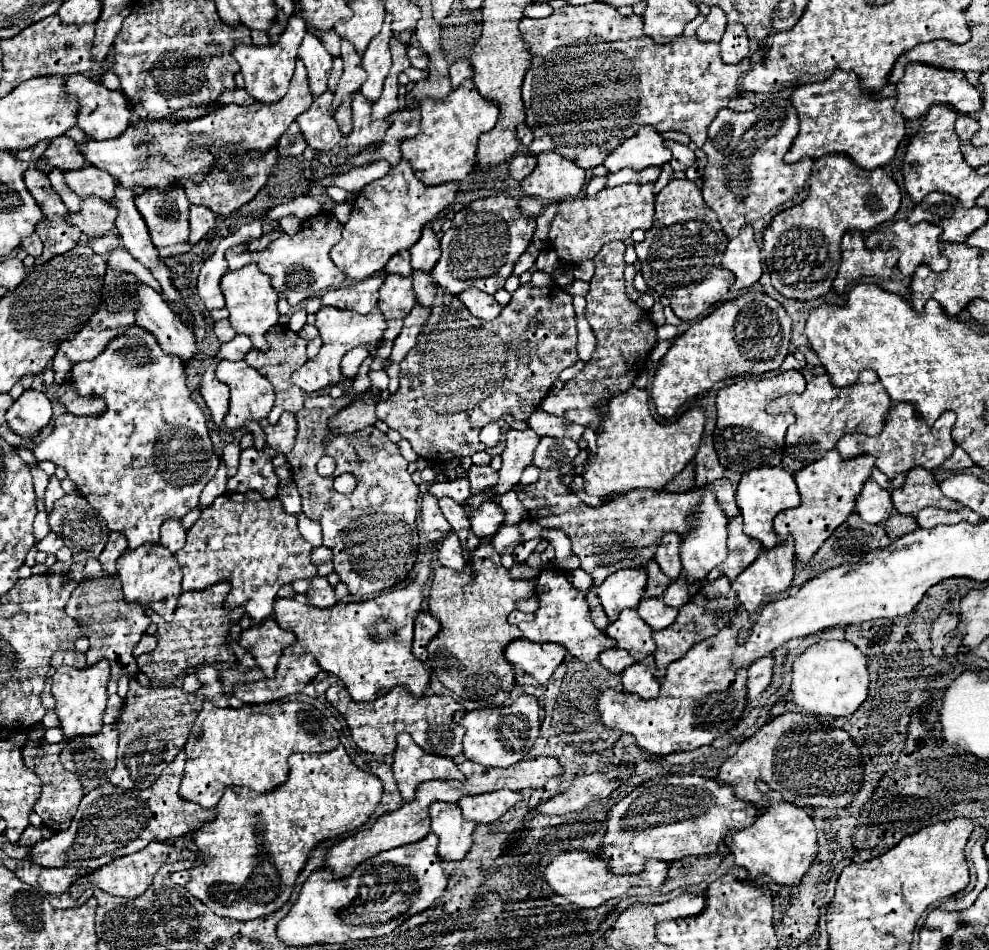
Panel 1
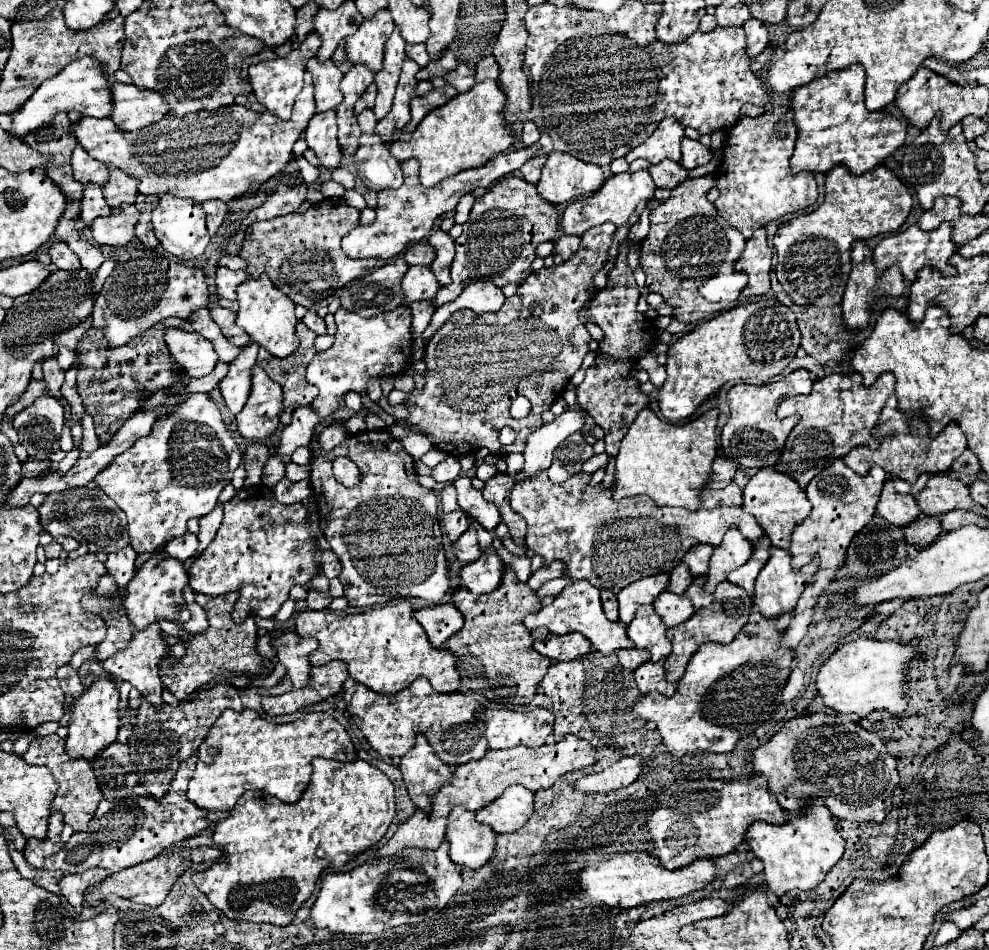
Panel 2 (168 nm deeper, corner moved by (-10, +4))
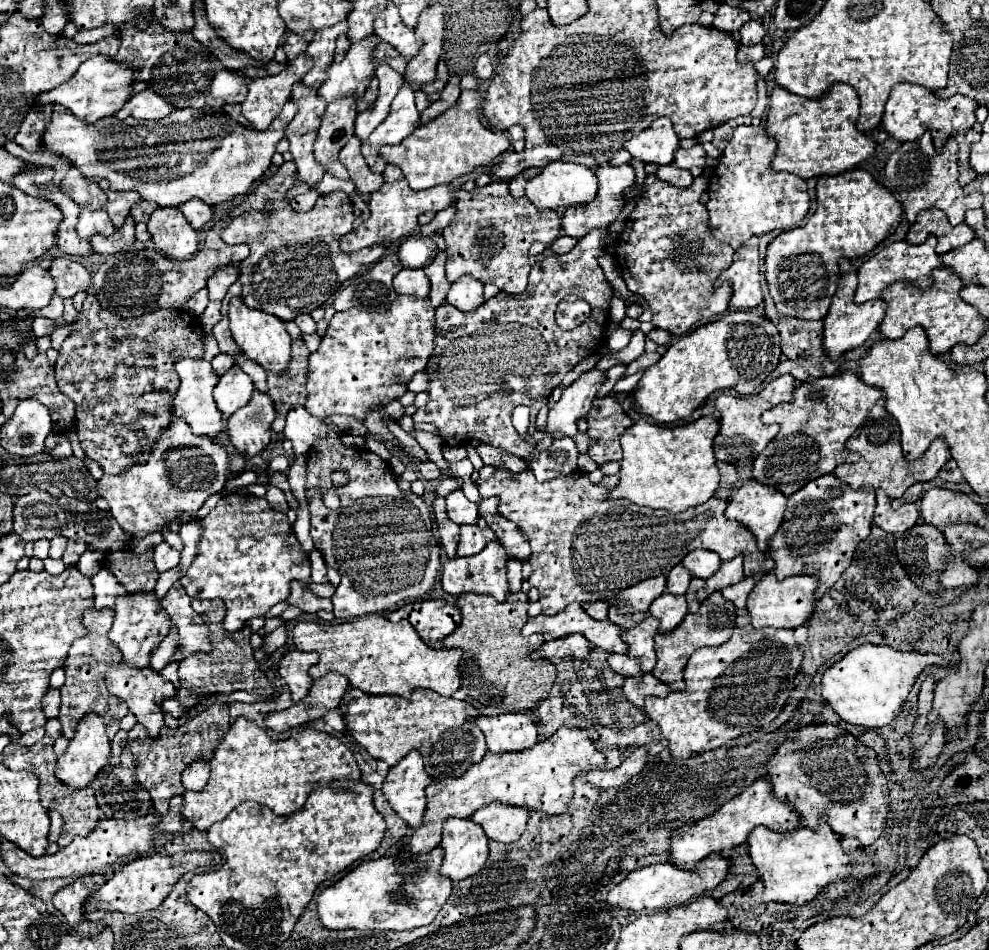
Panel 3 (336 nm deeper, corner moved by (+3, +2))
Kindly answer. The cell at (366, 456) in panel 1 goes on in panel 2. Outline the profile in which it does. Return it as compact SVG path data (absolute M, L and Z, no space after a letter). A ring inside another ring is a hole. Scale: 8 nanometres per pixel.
M366 431L352 435L342 447L336 447L330 453L314 451L310 461L310 483L324 537L342 563L342 573L338 575L338 579L344 585L344 597L348 599L350 607L372 607L392 599L408 597L420 597L430 603L440 603L448 593L450 583L446 567L448 563L442 547L442 531L438 525L438 499L434 491L418 485L412 457L388 431ZM340 453L348 455L362 471L362 481L354 489L340 485L332 475L332 457Z

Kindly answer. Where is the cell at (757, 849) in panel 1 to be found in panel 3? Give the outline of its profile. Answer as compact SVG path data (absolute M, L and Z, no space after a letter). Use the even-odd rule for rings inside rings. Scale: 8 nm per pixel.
M825 817L819 819L817 829L799 827L797 831L777 833L767 827L755 827L749 837L749 855L765 883L765 901L779 901L791 905L809 903L827 883L845 879L851 873L847 855L839 845L839 837L831 831Z

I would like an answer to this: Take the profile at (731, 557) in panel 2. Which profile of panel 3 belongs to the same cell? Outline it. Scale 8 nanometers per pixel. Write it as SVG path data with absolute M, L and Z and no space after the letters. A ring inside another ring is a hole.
M737 555L733 557L731 561L721 561L721 567L717 571L717 575L711 575L707 581L705 581L705 587L707 589L701 589L697 591L697 599L703 601L707 599L713 591L721 591L723 587L727 585L735 585L737 581L743 579L743 555Z

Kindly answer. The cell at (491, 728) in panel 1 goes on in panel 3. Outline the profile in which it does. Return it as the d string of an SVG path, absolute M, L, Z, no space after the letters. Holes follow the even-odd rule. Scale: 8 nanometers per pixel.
M505 713L505 715L481 715L477 727L483 731L487 749L491 753L523 751L533 747L537 739L537 723L527 713Z

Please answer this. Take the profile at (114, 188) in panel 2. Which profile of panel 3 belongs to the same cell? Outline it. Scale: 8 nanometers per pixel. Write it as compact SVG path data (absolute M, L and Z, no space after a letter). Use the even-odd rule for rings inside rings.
M107 189L107 205L105 205L105 211L109 213L111 221L115 227L121 227L125 217L129 215L131 207L135 203L141 201L141 197L135 193L135 191L129 191L129 193L123 193L123 191L111 191Z

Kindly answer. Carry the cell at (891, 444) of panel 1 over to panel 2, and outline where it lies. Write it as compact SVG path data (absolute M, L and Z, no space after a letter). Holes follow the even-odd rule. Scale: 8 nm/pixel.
M894 395L886 401L886 407L882 409L882 415L880 415L880 423L888 423L890 429L888 429L888 437L882 439L882 443L876 451L870 451L868 447L858 447L858 449L852 449L844 457L844 463L852 471L856 471L860 477L868 475L872 465L880 465L892 477L904 479L912 485L912 483L916 483L916 479L922 473L930 473L930 475L946 473L950 469L952 461L956 457L960 457L962 451L966 449L966 437L964 437L962 429L956 423L950 423L938 437L932 439L928 435L928 427L926 427L924 421L920 421L918 417L910 417L910 415L902 413L896 407L896 397Z

